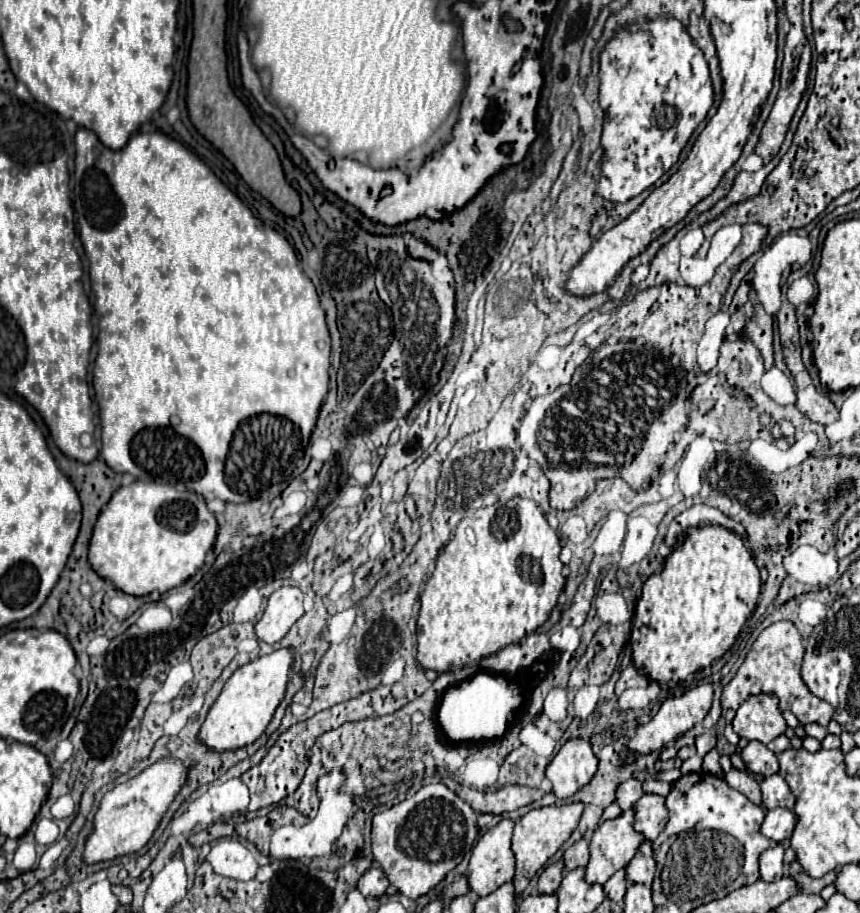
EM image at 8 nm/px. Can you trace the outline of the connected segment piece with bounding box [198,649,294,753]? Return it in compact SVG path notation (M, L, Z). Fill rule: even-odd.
M278 649L270 655L258 657L248 665L236 669L234 675L226 681L218 699L212 703L200 727L200 733L198 733L200 743L216 753L234 751L254 743L268 727L278 703L284 697L292 659L294 659L292 649Z

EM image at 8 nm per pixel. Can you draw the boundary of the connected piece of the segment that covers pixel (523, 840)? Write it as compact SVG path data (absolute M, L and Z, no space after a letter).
M568 803L568 805L550 805L550 807L540 807L528 811L514 827L514 837L512 837L512 851L516 855L516 875L514 875L514 887L516 895L522 895L534 873L562 847L562 843L574 833L578 827L578 821L582 817L584 803Z

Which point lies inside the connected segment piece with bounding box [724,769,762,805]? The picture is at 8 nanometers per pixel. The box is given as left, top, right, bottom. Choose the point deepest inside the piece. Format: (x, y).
(742, 780)

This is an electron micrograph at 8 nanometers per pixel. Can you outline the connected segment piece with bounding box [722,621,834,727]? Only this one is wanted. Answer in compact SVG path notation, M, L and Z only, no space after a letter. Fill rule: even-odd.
M778 621L766 627L758 639L752 643L752 649L748 651L742 667L734 675L734 679L724 687L722 691L722 707L724 709L738 709L740 701L746 701L746 697L754 693L770 693L780 699L780 709L788 709L796 715L796 719L806 723L818 723L822 727L828 725L828 721L834 715L834 709L822 701L820 697L814 697L810 689L806 689L806 683L800 677L804 657L804 645L798 629L790 621Z

